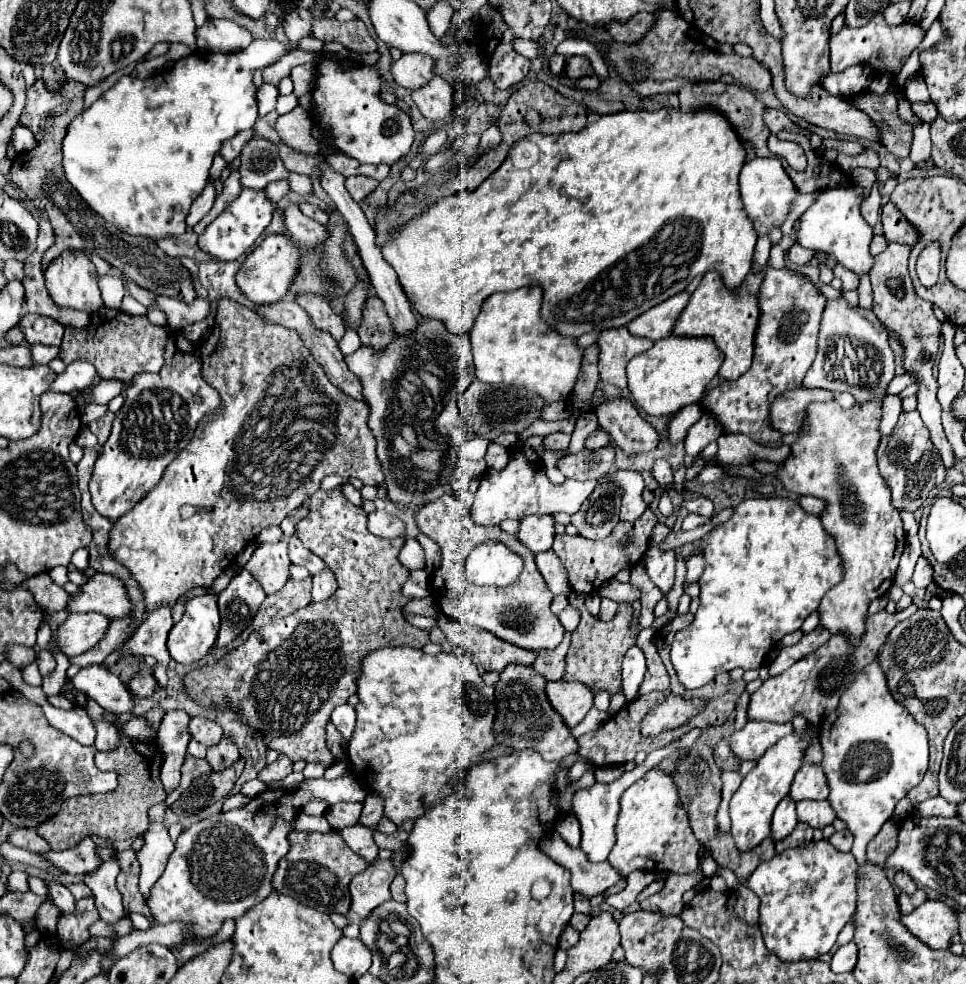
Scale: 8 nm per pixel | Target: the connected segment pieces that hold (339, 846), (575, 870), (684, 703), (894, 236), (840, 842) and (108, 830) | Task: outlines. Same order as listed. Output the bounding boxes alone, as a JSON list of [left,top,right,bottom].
[[273,831,369,915],[541,833,623,897],[641,697,703,735],[881,203,915,245],[829,831,853,853],[37,713,167,851]]

